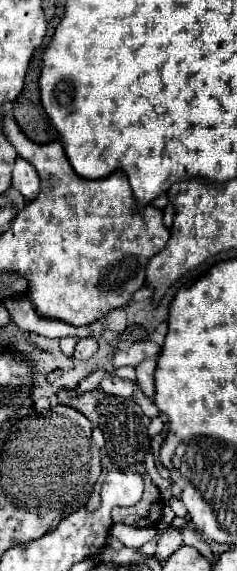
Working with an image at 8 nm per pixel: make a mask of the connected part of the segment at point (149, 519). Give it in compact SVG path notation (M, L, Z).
M141 469L139 473L145 479L145 491L143 491L141 501L133 507L115 507L111 515L119 523L125 523L131 527L153 527L157 519L161 517L161 503L163 503L161 493L157 485L151 481L151 477L145 473L145 469Z

